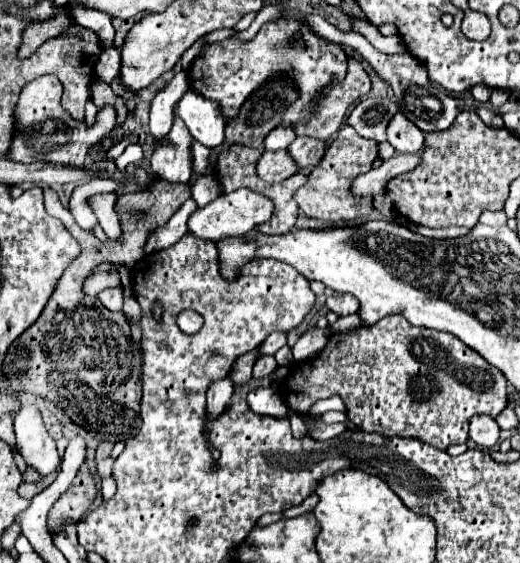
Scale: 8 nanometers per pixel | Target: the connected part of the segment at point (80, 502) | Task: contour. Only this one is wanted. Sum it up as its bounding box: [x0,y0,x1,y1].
[49,464,97,530]

